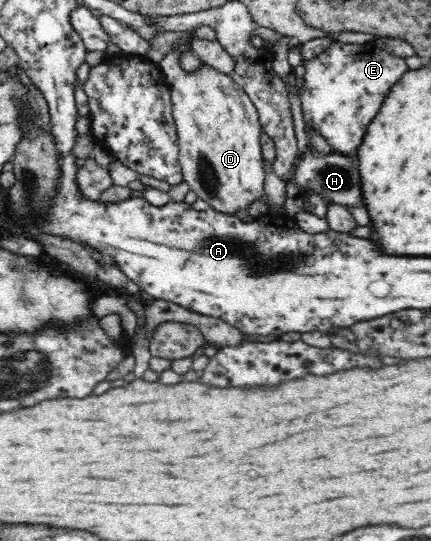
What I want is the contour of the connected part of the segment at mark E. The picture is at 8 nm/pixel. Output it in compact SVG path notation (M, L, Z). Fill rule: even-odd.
M376 43L367 44L334 44L325 52L305 60L304 81L301 86L302 110L307 126L312 126L318 134L322 134L332 150L342 154L352 154L358 150L368 125L380 112L392 87L409 71L404 58L390 54Z

